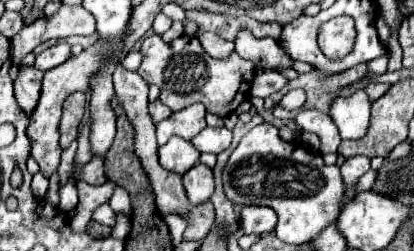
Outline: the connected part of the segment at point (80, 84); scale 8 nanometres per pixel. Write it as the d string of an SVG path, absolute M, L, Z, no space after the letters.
M99 41L95 45L91 45L89 49L83 49L81 55L71 57L69 61L65 61L63 65L51 69L45 73L43 77L43 87L41 87L41 97L37 107L33 109L31 115L31 125L29 125L29 137L31 137L31 157L39 163L41 173L45 177L53 175L59 167L61 161L61 145L59 145L59 117L61 117L61 105L67 99L67 95L75 93L75 91L87 91L89 89L89 79L91 73L95 73L95 69L99 69L99 53L95 53Z

